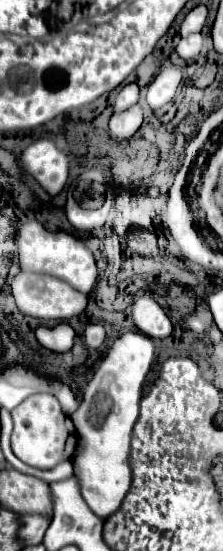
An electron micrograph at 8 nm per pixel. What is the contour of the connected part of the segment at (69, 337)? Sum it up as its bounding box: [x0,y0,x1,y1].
[35,323,75,353]

